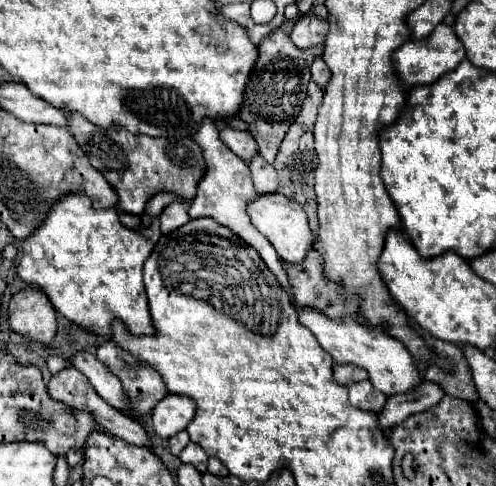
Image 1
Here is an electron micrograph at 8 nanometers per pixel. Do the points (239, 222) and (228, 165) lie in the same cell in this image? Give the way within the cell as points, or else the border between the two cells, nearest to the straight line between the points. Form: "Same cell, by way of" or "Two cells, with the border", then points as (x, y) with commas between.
Same cell, by way of (226, 194)

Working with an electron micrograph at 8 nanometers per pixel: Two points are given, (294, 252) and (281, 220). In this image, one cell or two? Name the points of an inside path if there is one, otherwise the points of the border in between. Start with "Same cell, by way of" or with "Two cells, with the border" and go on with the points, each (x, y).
Same cell, by way of (291, 239)

